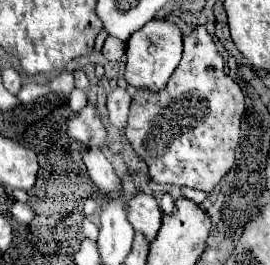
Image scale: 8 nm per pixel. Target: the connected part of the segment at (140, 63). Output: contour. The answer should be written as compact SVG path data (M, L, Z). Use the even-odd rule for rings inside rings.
M165 19L149 21L139 31L135 31L125 45L125 55L127 55L125 79L127 79L127 83L137 89L141 89L141 87L147 87L151 91L163 89L163 85L167 85L169 77L173 75L173 71L179 65L181 53L183 53L181 29L175 23L169 23Z

